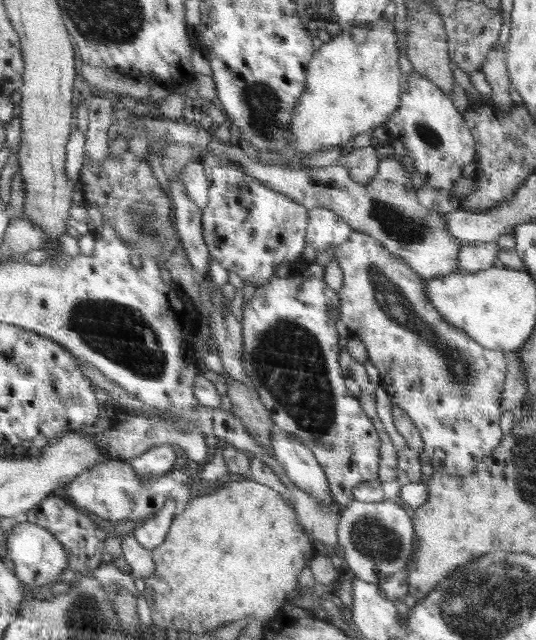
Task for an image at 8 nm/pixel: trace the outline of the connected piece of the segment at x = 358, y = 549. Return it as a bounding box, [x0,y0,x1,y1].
[337,499,412,584]

